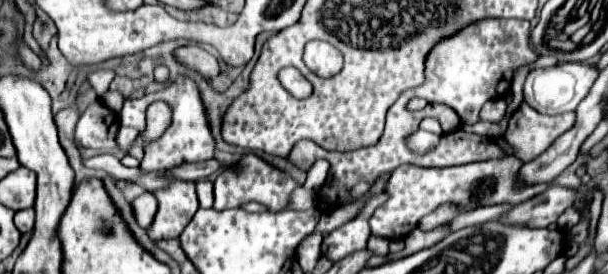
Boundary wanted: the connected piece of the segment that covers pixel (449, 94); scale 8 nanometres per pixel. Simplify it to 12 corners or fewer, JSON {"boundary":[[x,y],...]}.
{"boundary":[[483,19],[433,47],[405,93],[479,123],[539,59],[529,21]]}

